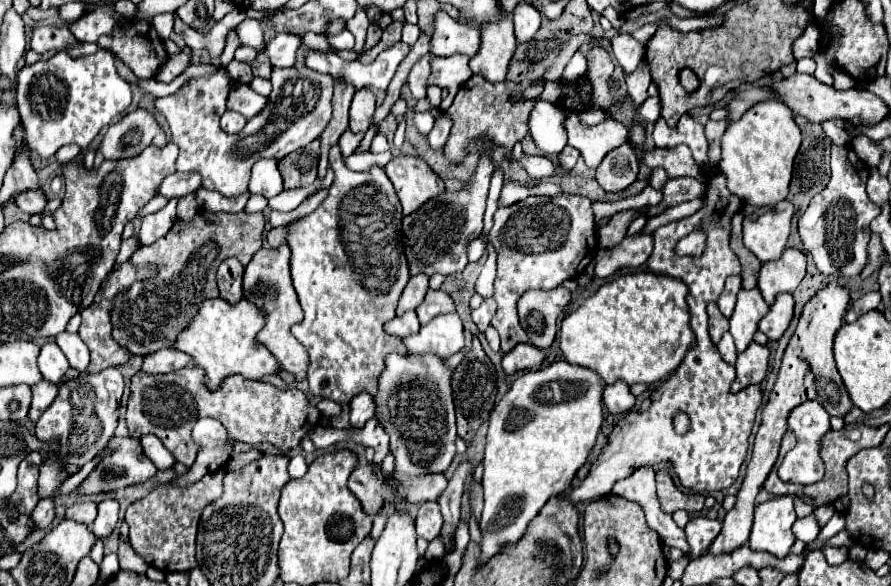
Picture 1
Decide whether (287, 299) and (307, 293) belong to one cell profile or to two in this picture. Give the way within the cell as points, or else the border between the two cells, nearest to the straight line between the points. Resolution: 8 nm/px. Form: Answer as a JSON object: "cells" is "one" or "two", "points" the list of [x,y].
{"cells":"two","points":[[290,257],[289,266],[292,283],[303,309],[303,321],[291,328],[292,335],[296,338]]}

